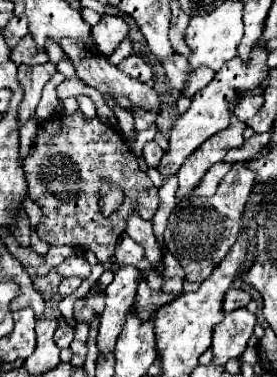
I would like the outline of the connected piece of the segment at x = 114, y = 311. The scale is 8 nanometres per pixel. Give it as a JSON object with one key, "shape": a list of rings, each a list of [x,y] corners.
{"shape":[[[123,265],[115,271],[115,279],[105,289],[107,301],[105,301],[105,311],[103,311],[101,323],[99,323],[99,335],[97,335],[99,359],[103,355],[113,353],[117,335],[121,333],[127,311],[133,305],[139,279],[141,279],[141,271],[137,267]]]}

